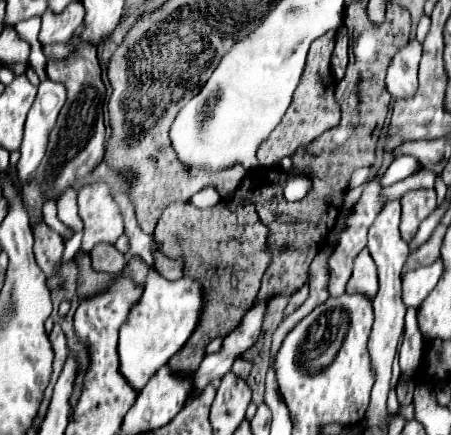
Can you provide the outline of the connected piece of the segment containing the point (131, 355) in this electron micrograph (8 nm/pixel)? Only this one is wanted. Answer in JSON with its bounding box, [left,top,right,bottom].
[120,271,204,389]

